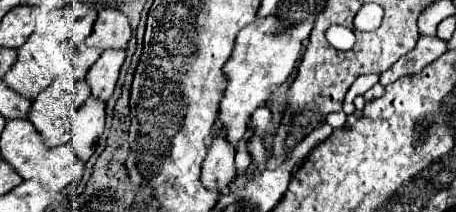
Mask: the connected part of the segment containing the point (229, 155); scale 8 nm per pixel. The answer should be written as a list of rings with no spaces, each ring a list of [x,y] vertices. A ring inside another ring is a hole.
[[[214,128],[208,156],[202,162],[202,184],[206,188],[224,190],[236,176],[234,146],[226,140],[224,130]]]

